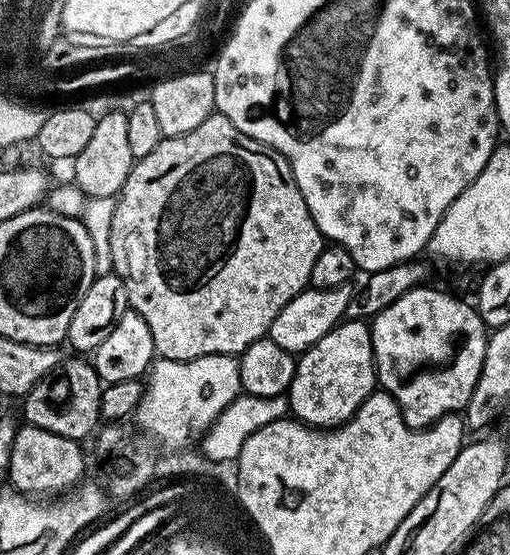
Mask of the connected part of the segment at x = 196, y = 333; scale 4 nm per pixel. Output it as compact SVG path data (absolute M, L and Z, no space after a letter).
M210 113L205 123L193 127L185 135L163 137L149 155L136 160L129 171L129 179L125 179L123 189L117 194L116 209L113 211L112 229L109 231L109 244L113 251L113 271L125 283L127 304L149 323L149 332L153 335L155 352L159 357L174 361L201 359L205 355L244 353L249 343L257 343L257 339L268 336L273 319L298 293L303 292L311 283L313 263L317 263L317 255L325 248L323 233L313 223L313 215L309 215L309 207L305 207L305 199L295 182L291 165L273 147L237 131L233 123L223 113Z

